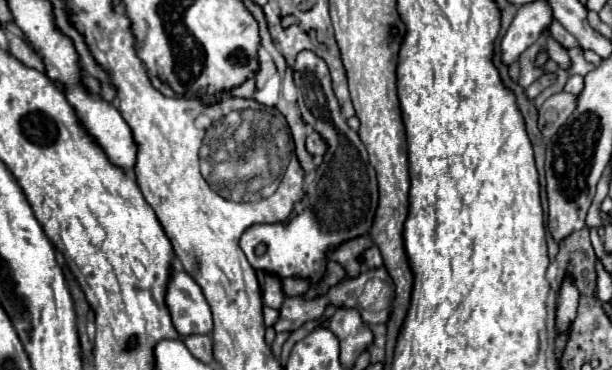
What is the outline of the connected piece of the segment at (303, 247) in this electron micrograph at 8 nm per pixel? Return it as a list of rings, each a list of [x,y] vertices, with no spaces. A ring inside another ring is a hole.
[[[302,51],[294,63],[294,83],[298,87],[302,119],[320,133],[328,149],[322,165],[316,169],[316,177],[310,185],[306,185],[306,195],[302,201],[304,211],[286,223],[252,225],[242,235],[240,245],[254,269],[264,269],[266,273],[278,277],[300,277],[314,286],[326,277],[328,255],[334,249],[350,239],[368,235],[372,229],[378,207],[378,185],[376,171],[368,161],[364,143],[340,115],[326,63],[310,51]],[[258,245],[266,245],[262,255],[256,255]]]

